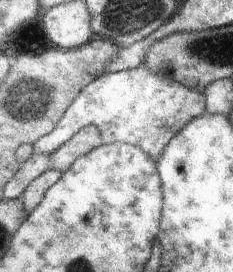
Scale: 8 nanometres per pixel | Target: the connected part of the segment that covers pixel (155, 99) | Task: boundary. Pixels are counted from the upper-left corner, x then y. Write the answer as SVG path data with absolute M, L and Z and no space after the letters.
M140 67L109 74L102 73L84 86L58 120L56 127L35 141L33 153L49 156L72 139L80 129L93 125L99 129L103 144L122 142L140 146L157 163L170 139L204 110L204 95L149 69Z

